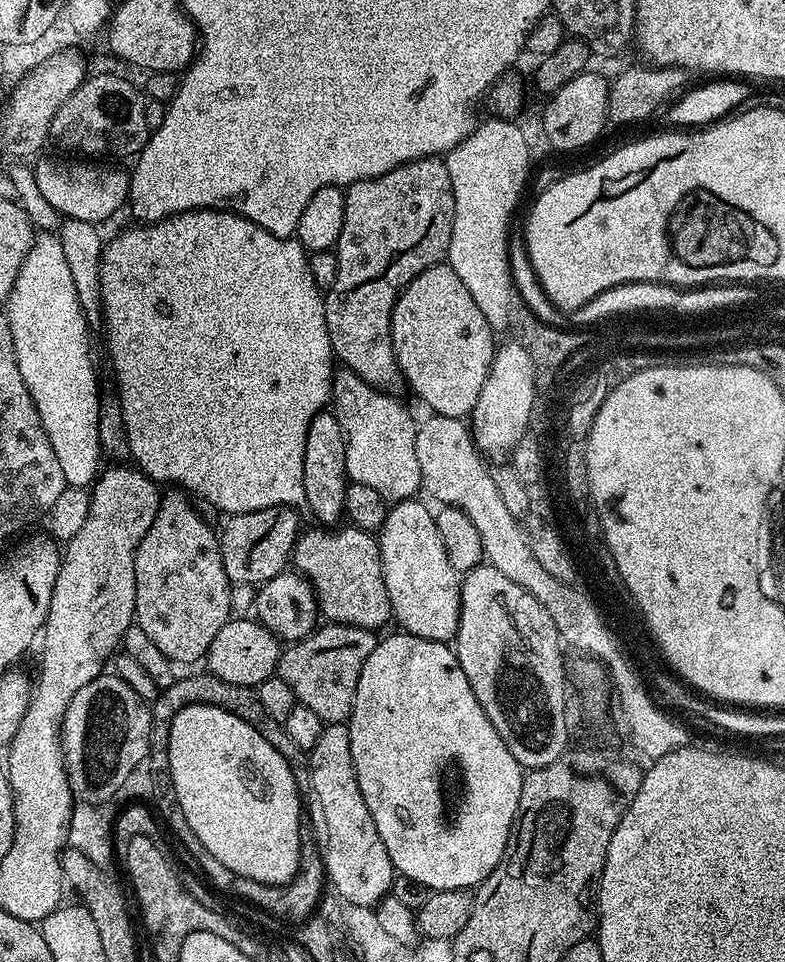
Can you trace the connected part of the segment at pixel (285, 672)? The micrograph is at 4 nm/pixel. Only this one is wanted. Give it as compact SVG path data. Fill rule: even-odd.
M328 622L323 626L281 653L278 675L290 690L294 690L297 704L314 710L325 725L343 724L352 716L358 678L362 674L362 666L366 666L366 658L374 654L378 636L373 629L355 628L349 624Z

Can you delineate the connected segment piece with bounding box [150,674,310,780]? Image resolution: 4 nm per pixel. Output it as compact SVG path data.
M203 675L204 676L180 676L174 680L170 687L163 689L155 700L151 701L150 711L154 721L150 741L151 755L167 760L168 731L172 725L173 718L179 714L183 708L191 704L213 704L222 710L226 710L230 714L234 714L238 718L242 718L242 722L250 722L250 726L254 726L258 730L258 734L262 734L262 738L266 738L266 742L270 742L270 746L274 746L274 750L278 750L278 754L282 754L282 758L288 761L290 770L296 768L294 778L297 780L299 776L304 776L304 761L310 758L309 753L305 751L305 749L296 752L297 744L290 739L290 734L286 734L286 730L282 724L274 722L274 718L270 718L270 714L266 714L259 695L257 695L253 689L239 688L230 682L222 682L214 675Z

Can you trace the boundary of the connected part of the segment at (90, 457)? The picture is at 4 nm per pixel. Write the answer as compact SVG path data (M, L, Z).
M55 235L35 237L28 257L20 267L16 285L6 301L8 325L14 338L14 352L18 358L18 370L22 370L22 380L34 398L42 426L54 446L54 455L62 465L64 482L70 488L88 488L95 481L101 467L102 449L98 438L98 418L102 403L102 392L96 389L96 368L92 365L92 352L88 349L89 325L80 309L74 278L66 262L59 239Z

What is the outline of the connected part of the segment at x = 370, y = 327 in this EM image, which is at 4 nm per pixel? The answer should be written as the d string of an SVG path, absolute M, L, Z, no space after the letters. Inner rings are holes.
M443 159L412 160L382 176L356 180L347 185L344 205L346 214L342 234L334 249L338 278L334 278L334 286L327 289L324 296L326 330L330 334L333 353L339 359L341 356L345 365L351 366L376 388L388 390L391 384L402 380L396 352L392 348L392 311L407 284L448 255L454 226L454 186Z

